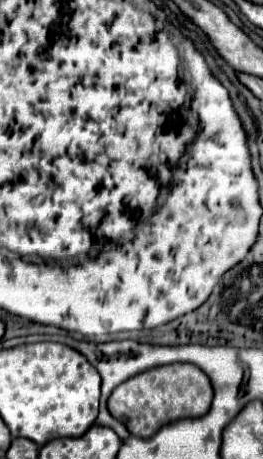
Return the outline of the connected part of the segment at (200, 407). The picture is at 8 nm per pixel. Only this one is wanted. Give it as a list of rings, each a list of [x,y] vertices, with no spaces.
[[[173,363],[147,369],[121,383],[109,397],[109,413],[119,419],[131,435],[147,439],[171,421],[205,415],[211,407],[211,401],[213,387],[209,383],[209,377],[191,363]]]

